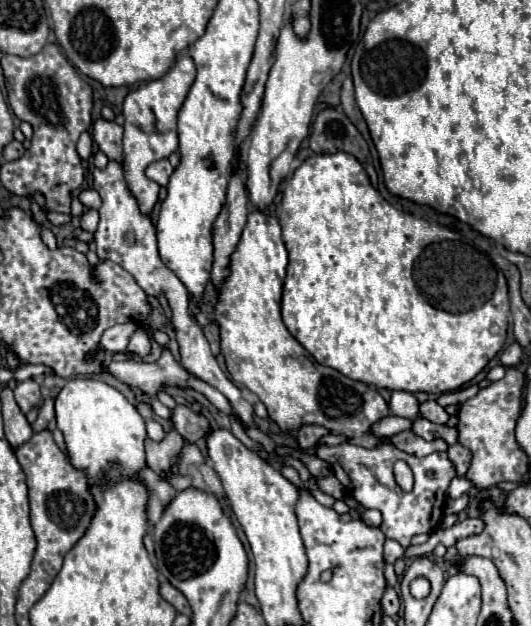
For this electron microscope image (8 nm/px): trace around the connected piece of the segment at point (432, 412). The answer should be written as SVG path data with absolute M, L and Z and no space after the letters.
M428 400L428 402L420 404L420 414L422 414L426 420L434 422L434 424L446 424L448 418L450 418L448 412L446 412L442 406L436 404L436 400Z

